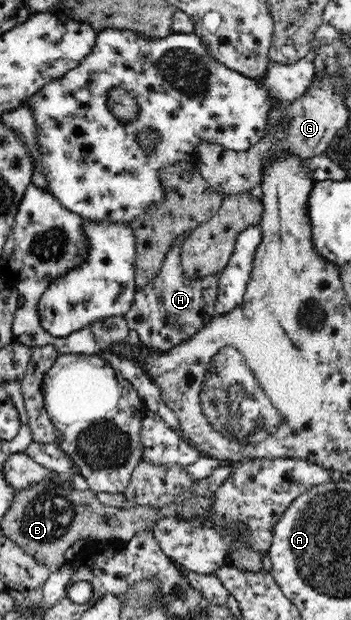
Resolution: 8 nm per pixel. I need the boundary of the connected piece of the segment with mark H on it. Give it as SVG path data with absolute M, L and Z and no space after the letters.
M178 236L152 282L135 293L134 303L124 316L128 327L140 336L140 346L149 346L162 353L168 353L176 345L190 340L215 317L218 294L219 273L205 276L199 281L186 278L181 264L181 244L186 236Z

